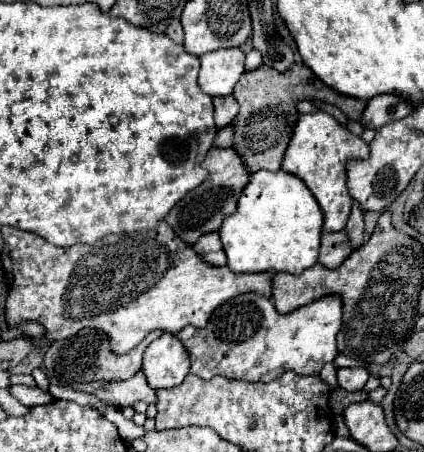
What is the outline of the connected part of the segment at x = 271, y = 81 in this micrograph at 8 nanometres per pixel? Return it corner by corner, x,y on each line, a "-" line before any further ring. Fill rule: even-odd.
293,63
285,73
279,73
267,65
261,65
253,71
245,71
239,83
235,85
233,97
237,99
241,109
233,119
233,145
231,147
243,159
243,165
247,167
249,173
255,173
259,169
269,169
269,171
281,169
285,149
293,135
295,105
299,101
313,99
313,101
331,103
339,107
351,121
359,121
365,109
363,101
331,91
331,87
319,81
305,63
-
269,109
273,109
277,115
269,115

